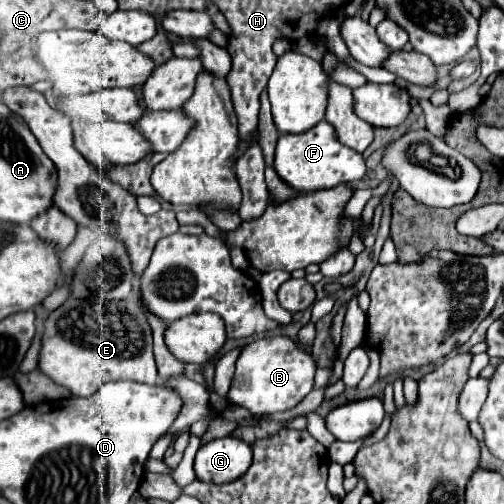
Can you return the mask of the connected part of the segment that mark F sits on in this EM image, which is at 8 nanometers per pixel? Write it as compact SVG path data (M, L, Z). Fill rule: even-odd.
M319 121L305 133L279 135L275 149L275 171L285 183L299 191L319 191L335 187L339 183L361 179L365 175L365 159L335 137L333 125L329 125L327 121Z

